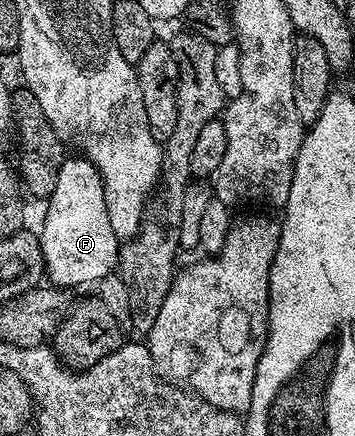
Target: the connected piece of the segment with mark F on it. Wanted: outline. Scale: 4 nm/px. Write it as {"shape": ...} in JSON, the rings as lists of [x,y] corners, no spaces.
{"shape":[[[69,155],[58,170],[58,182],[54,185],[54,194],[47,197],[48,209],[44,212],[44,225],[38,228],[41,252],[44,255],[44,270],[47,279],[55,287],[76,290],[79,284],[95,285],[102,278],[113,275],[120,259],[121,241],[110,227],[110,218],[106,215],[104,201],[104,183],[100,171],[83,155]]]}

